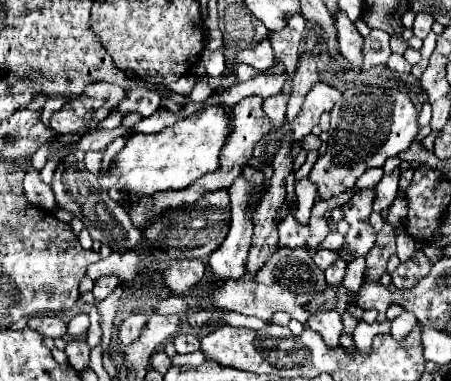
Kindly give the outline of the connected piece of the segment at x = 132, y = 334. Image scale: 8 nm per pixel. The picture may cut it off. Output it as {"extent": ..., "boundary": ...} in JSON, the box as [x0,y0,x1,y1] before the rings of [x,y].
{"extent":[118,314,146,346],"boundary":[[[130,314],[118,328],[118,340],[126,346],[126,344],[132,344],[134,340],[138,340],[140,336],[140,330],[146,326],[146,316],[144,314]]]}

